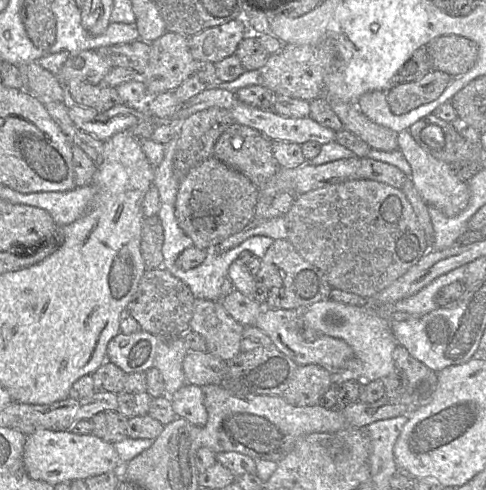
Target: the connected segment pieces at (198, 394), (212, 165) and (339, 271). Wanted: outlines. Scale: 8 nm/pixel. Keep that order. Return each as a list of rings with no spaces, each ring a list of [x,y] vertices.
[[[186,382],[169,398],[176,417],[184,418],[198,427],[206,424],[208,414],[204,406],[202,387]]]
[[[211,156],[193,167],[179,182],[175,199],[175,217],[179,227],[192,239],[194,247],[214,251],[219,243],[242,230],[254,218],[258,198],[259,188],[245,175]]]
[[[348,180],[309,191],[296,197],[285,215],[288,241],[309,263],[317,267],[330,286],[366,299],[403,276],[429,251],[429,242],[412,205],[397,188],[365,180]]]

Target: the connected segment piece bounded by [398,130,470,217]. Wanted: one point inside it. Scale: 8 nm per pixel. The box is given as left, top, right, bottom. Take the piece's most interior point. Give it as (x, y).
(436, 182)

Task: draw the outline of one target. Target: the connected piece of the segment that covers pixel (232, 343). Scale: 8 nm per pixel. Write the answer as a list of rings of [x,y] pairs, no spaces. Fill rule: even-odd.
[[[195,299],[189,331],[200,334],[206,341],[208,353],[230,360],[241,352],[244,330],[224,309],[221,301]]]

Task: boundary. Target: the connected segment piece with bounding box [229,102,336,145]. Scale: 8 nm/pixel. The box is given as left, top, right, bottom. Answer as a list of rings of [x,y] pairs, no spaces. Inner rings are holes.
[[[237,102],[229,110],[235,123],[254,128],[271,141],[299,145],[309,141],[318,142],[320,145],[335,142],[336,132],[310,117],[288,118],[269,109],[261,109],[243,102]]]

